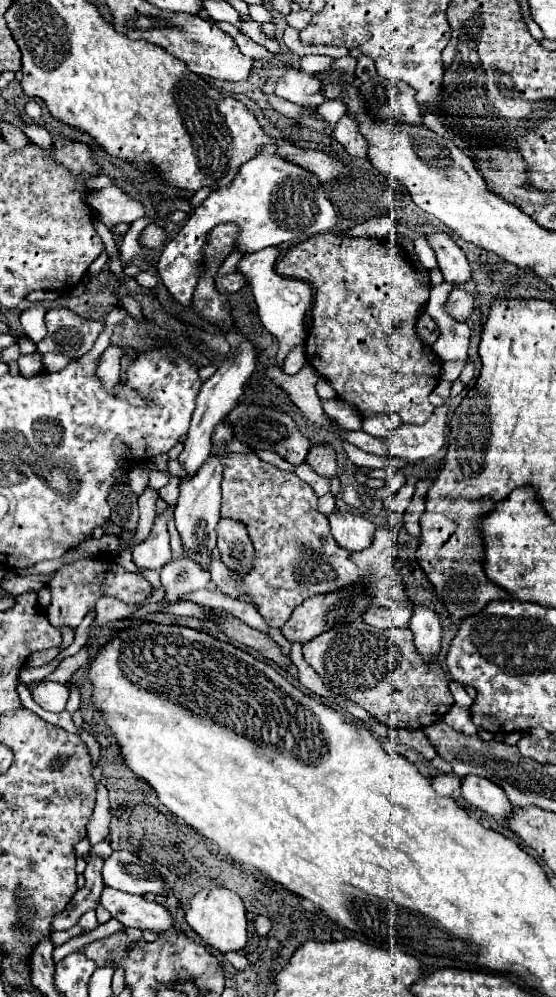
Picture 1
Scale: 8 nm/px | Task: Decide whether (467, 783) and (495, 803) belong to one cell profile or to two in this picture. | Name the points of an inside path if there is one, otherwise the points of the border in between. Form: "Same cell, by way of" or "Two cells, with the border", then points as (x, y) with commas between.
Same cell, by way of (484, 802)

